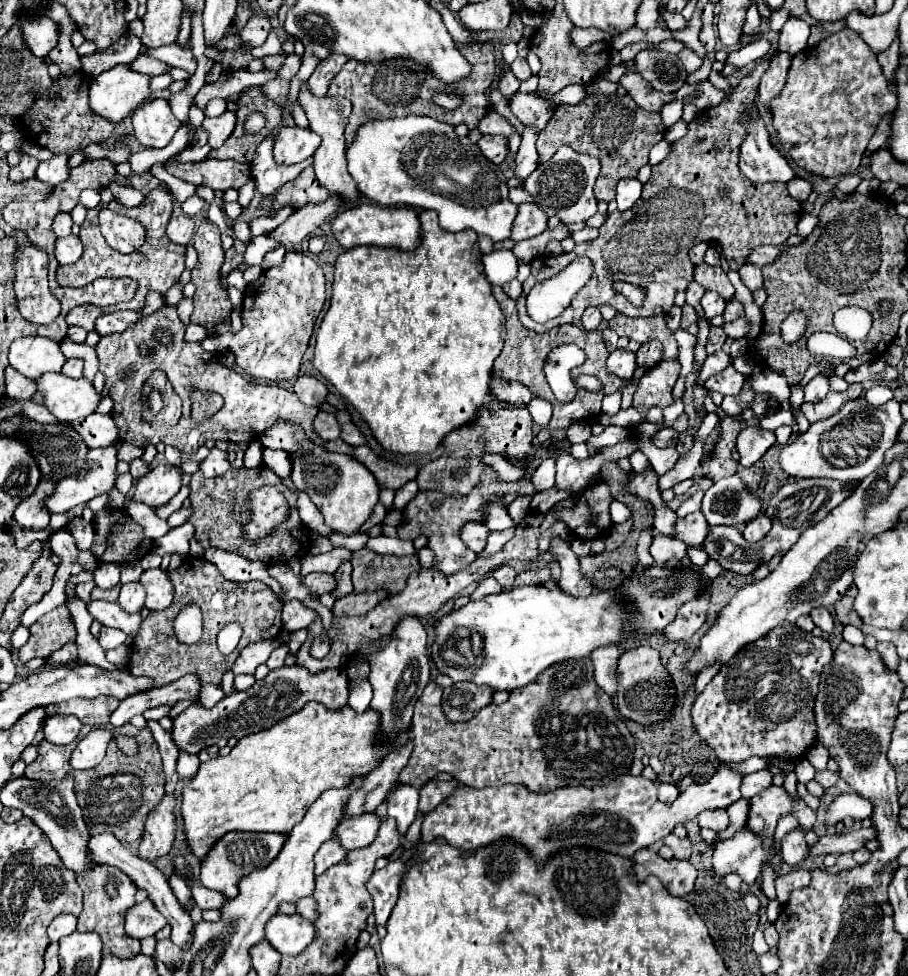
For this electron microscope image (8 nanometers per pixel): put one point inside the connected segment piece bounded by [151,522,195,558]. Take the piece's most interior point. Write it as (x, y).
(176, 541)

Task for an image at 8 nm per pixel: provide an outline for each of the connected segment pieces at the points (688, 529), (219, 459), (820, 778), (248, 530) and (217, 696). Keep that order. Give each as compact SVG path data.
M697 510L685 518L677 518L675 524L675 538L685 542L685 544L703 544L707 536L707 520L705 516Z
M213 448L213 450L209 452L209 456L207 456L203 462L199 462L199 472L201 472L203 476L207 476L207 478L221 476L221 474L225 474L229 468L231 468L231 466L229 466L229 462L227 462L227 452L223 452L223 450L219 450L219 448Z
M829 770L817 771L814 779L826 789L833 786L839 780L839 773Z
M263 486L251 494L249 510L253 512L253 516L245 524L243 532L251 540L257 540L269 534L277 524L281 524L287 518L289 504L285 502L283 494L277 488Z
M207 684L201 687L200 690L200 700L203 706L206 708L211 708L211 706L215 706L221 698L223 698L225 694L223 694L223 690L221 690L221 686L214 684Z

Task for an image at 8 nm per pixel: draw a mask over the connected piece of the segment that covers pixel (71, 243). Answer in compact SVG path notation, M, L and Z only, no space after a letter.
M71 234L67 238L57 238L57 242L55 242L55 258L59 260L59 264L73 264L73 262L77 262L81 252L83 252L81 240L75 234Z

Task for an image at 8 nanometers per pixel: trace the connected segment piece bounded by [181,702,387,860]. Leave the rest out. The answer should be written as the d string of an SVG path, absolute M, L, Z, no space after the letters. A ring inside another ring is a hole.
M309 702L301 712L281 720L273 728L241 738L227 756L217 756L209 762L203 762L199 772L187 780L183 788L181 818L189 850L203 860L209 854L209 848L217 844L219 836L225 836L231 830L289 834L293 826L303 820L307 808L325 790L343 788L355 774L369 774L381 762L387 752L373 742L377 730L379 714L373 710L357 714L349 706L325 710L317 702Z

